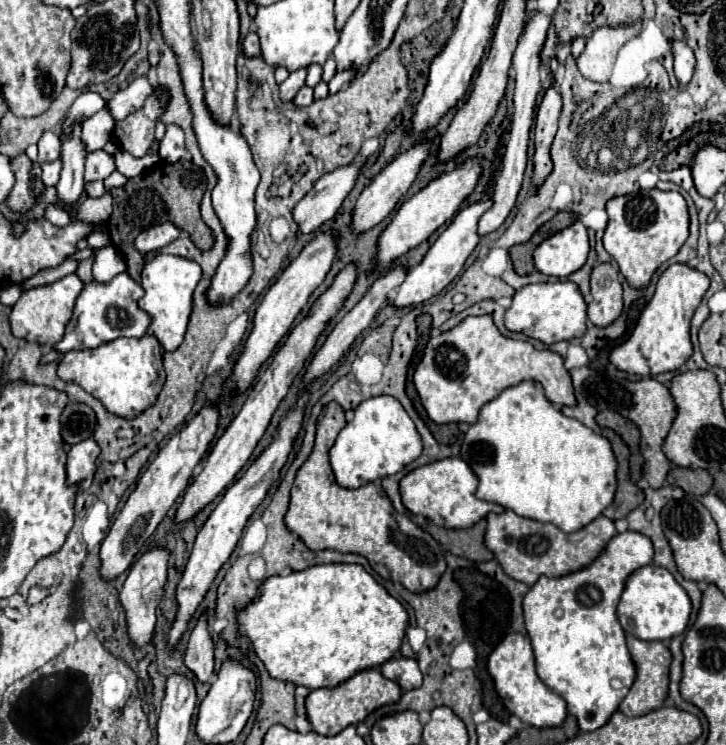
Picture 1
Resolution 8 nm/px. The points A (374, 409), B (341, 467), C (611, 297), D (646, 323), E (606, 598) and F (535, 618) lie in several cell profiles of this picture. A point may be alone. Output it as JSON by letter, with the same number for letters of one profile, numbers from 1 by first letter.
{"A":1,"B":1,"C":2,"D":3,"E":4,"F":4}

